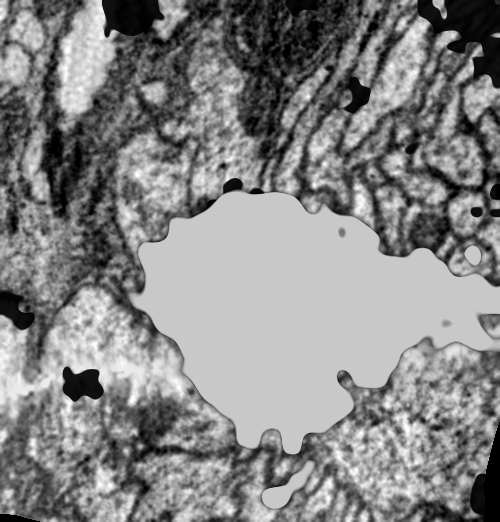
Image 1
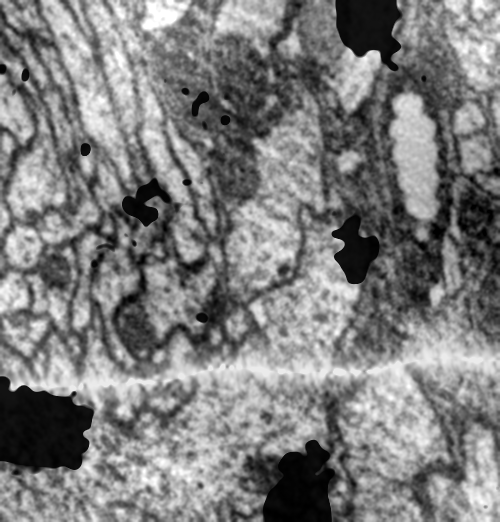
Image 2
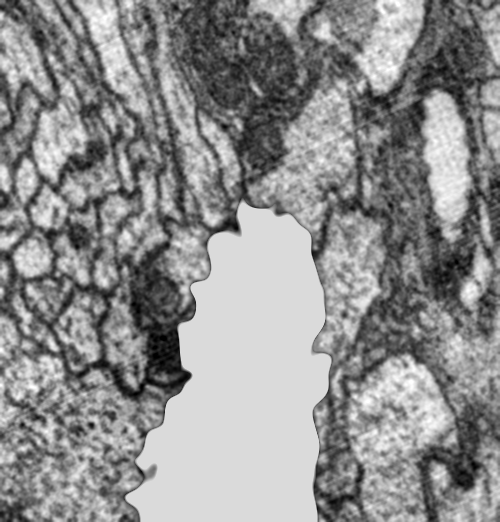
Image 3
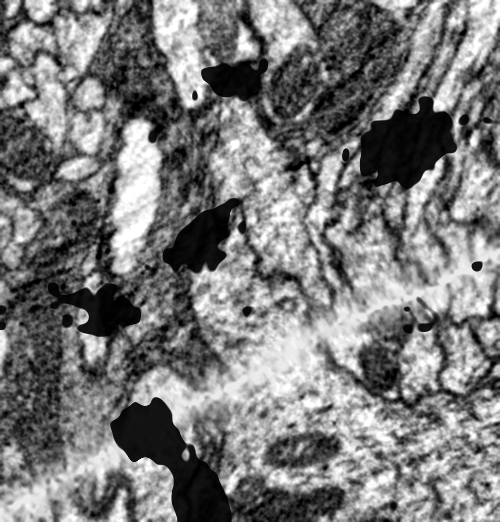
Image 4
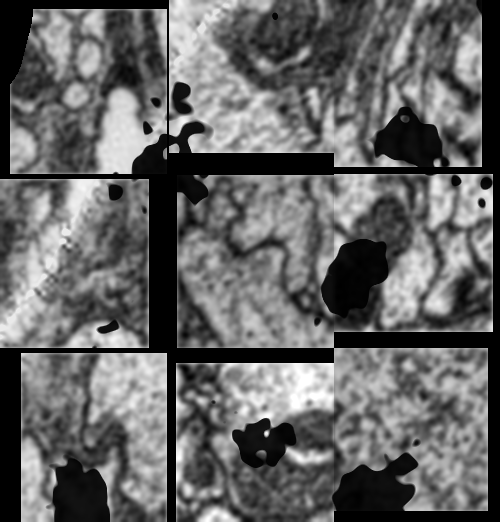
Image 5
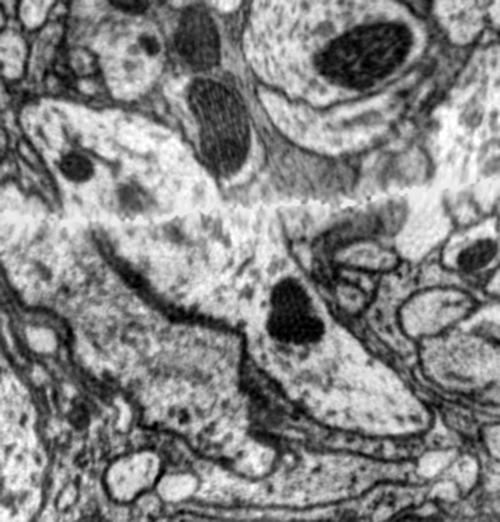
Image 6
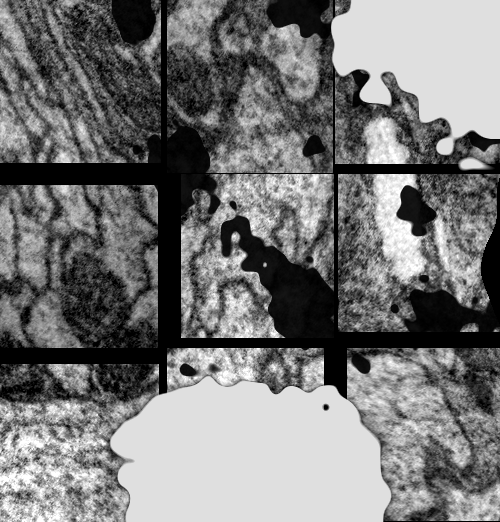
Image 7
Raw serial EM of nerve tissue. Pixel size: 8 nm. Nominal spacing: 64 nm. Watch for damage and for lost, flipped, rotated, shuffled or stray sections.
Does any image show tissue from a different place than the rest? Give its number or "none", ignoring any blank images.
6

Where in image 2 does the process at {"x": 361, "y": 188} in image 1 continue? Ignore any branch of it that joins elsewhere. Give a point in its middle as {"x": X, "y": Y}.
{"x": 118, "y": 277}

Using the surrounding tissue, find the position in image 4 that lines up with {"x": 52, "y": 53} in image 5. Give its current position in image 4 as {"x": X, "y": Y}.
{"x": 48, "y": 131}

